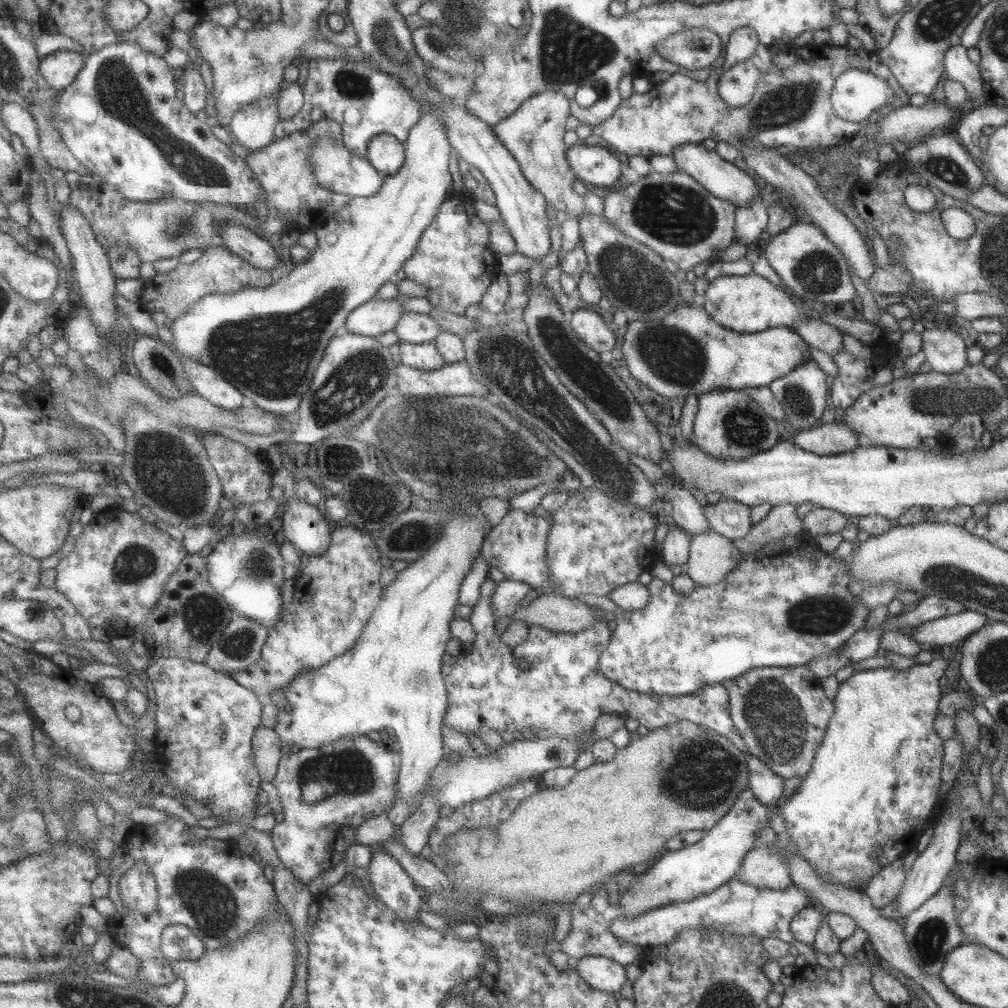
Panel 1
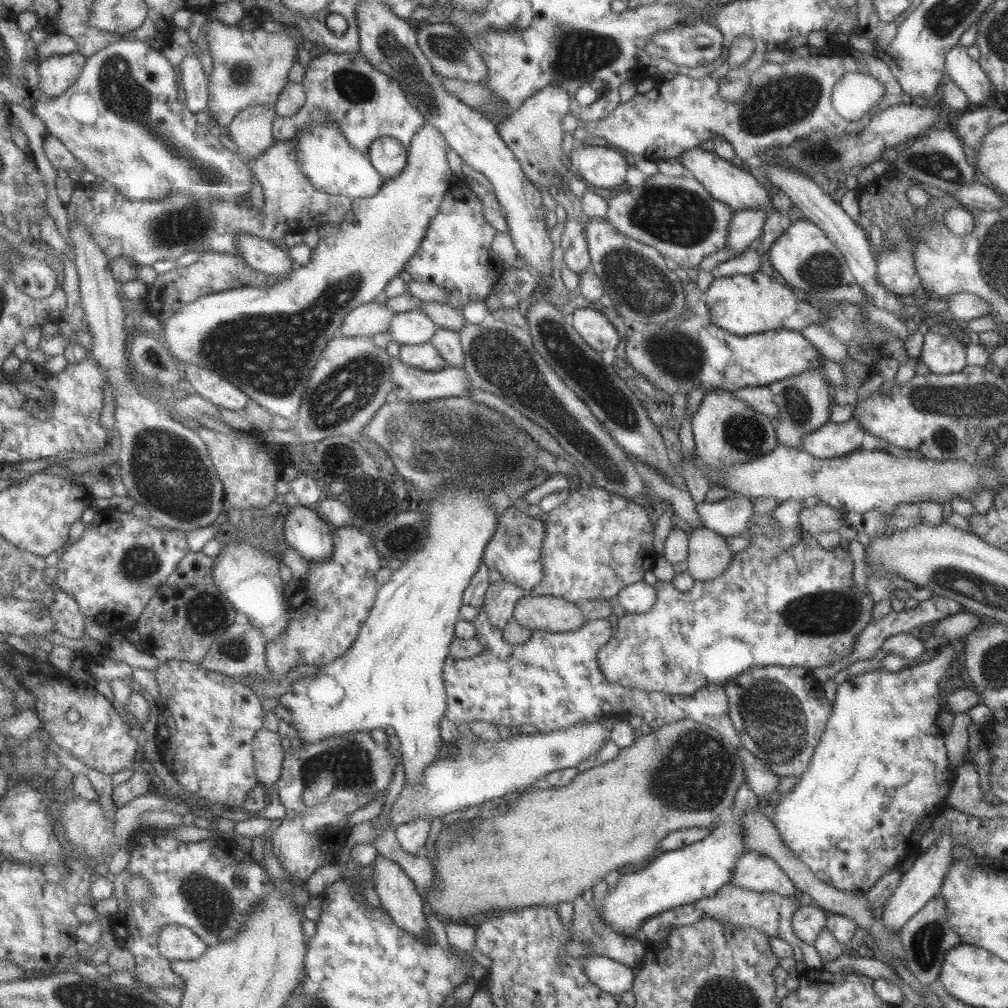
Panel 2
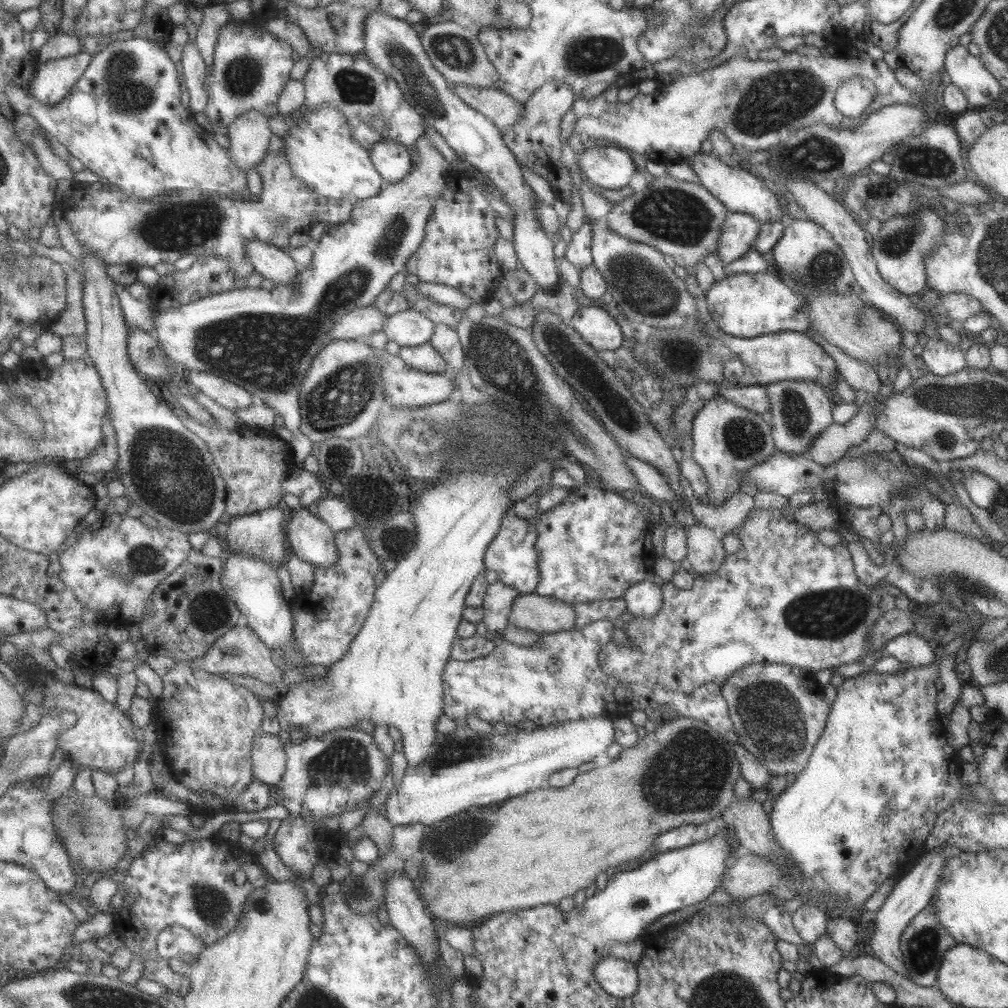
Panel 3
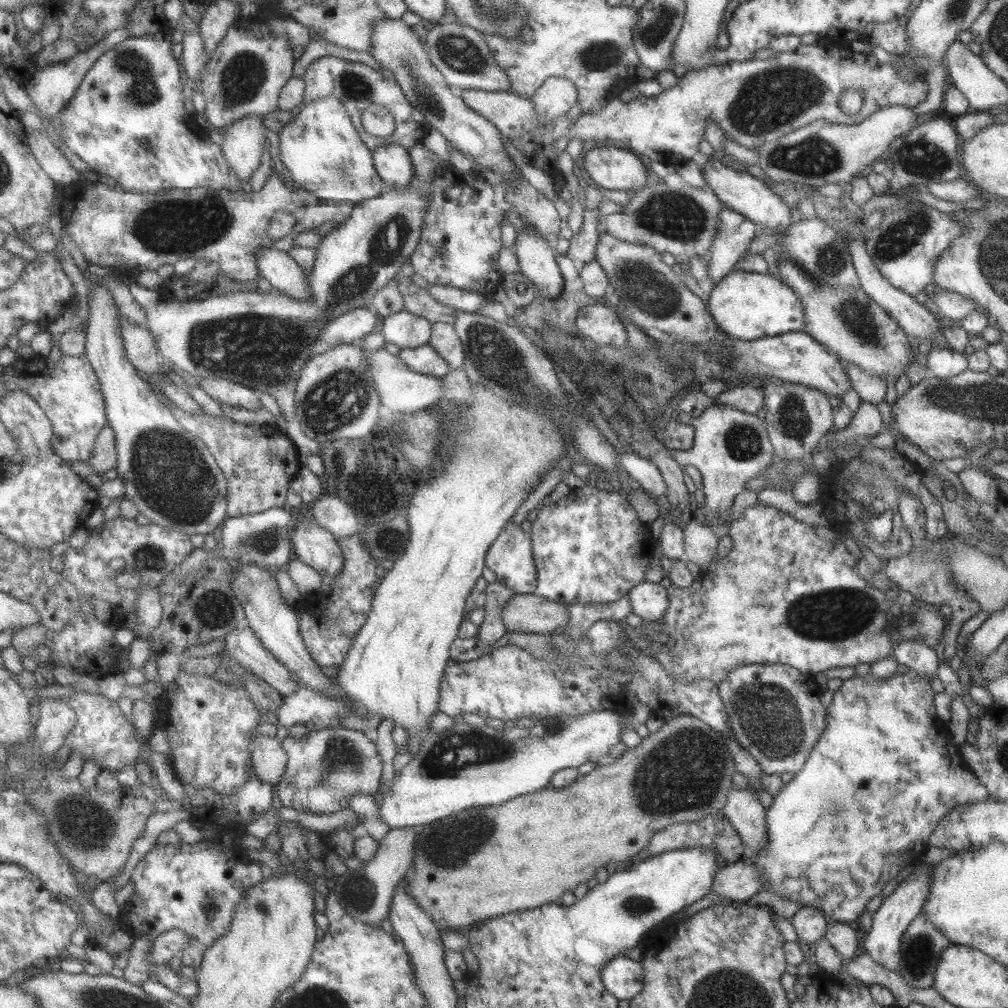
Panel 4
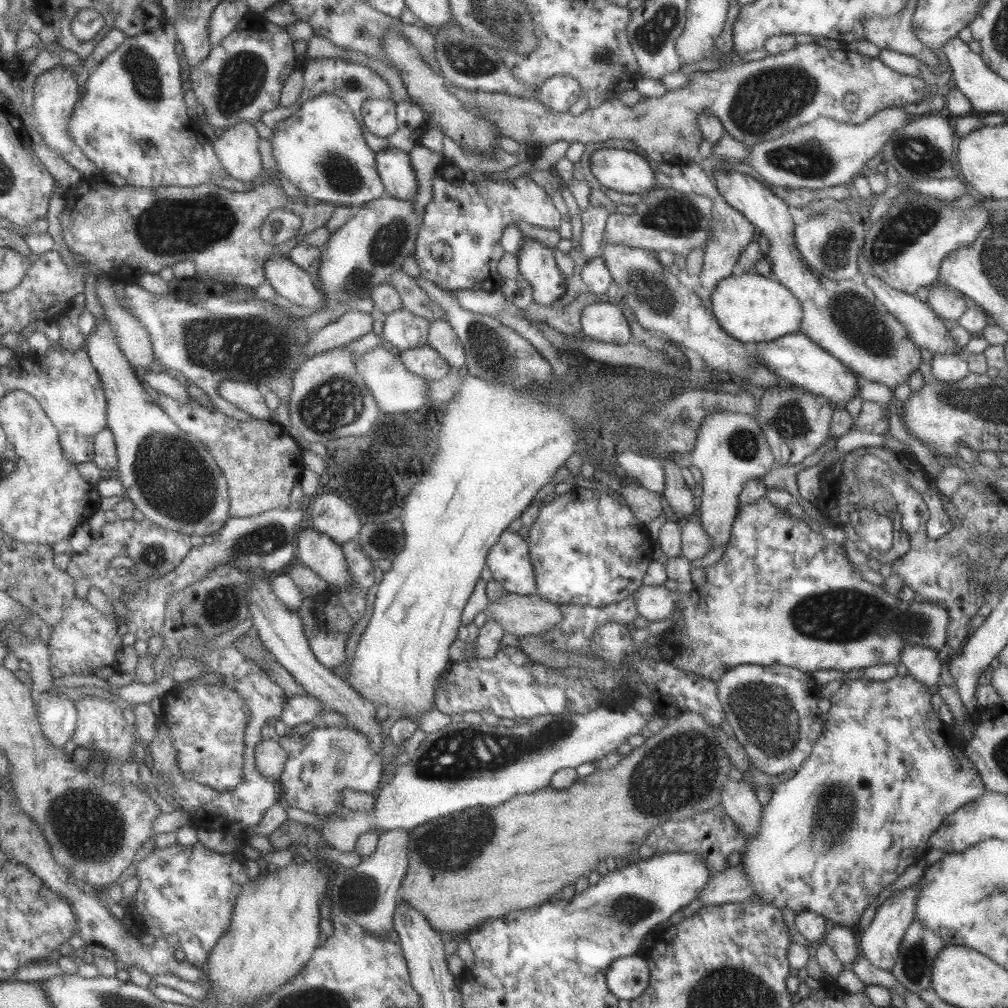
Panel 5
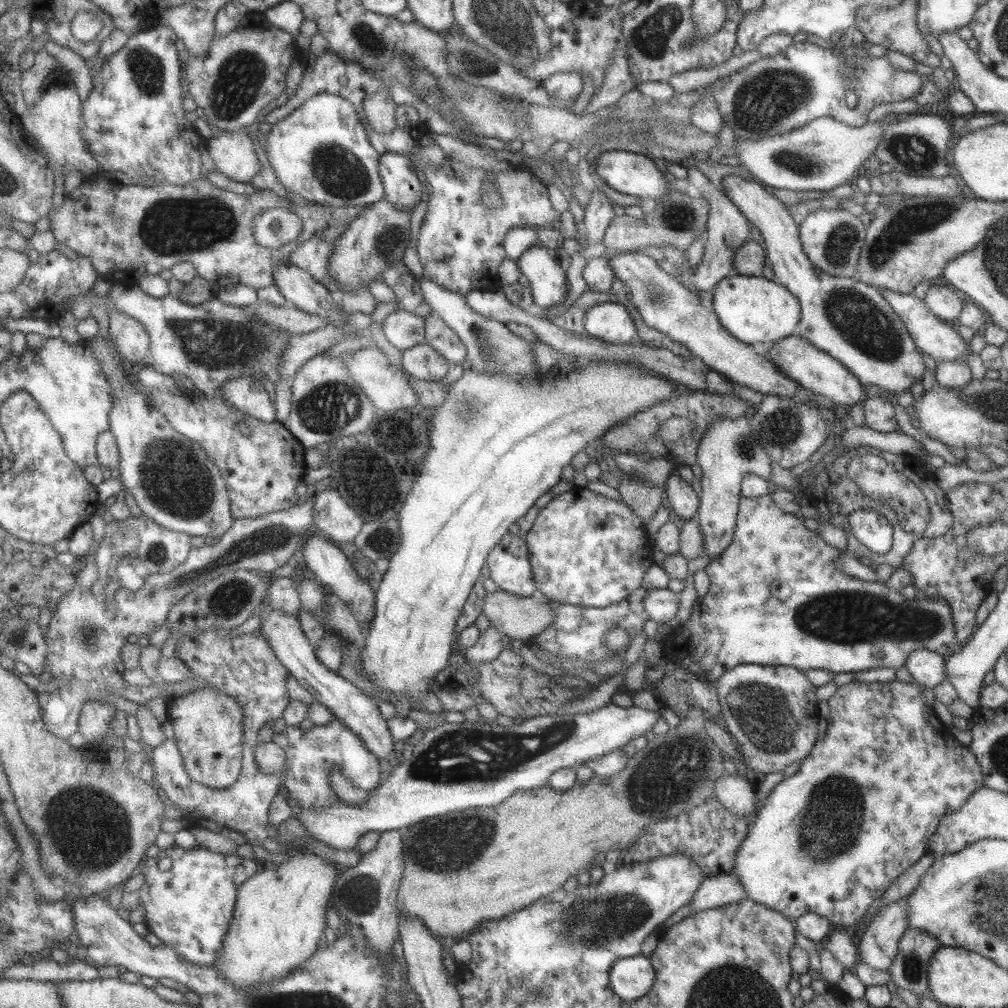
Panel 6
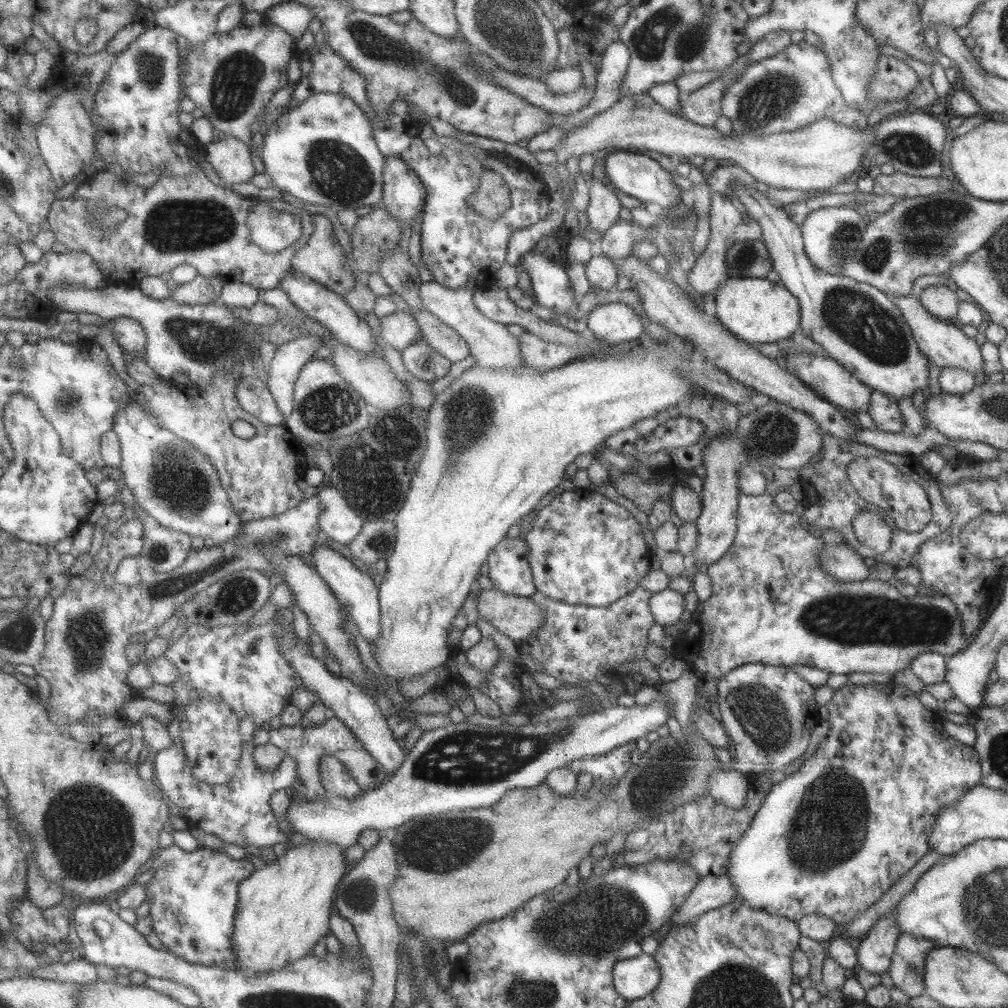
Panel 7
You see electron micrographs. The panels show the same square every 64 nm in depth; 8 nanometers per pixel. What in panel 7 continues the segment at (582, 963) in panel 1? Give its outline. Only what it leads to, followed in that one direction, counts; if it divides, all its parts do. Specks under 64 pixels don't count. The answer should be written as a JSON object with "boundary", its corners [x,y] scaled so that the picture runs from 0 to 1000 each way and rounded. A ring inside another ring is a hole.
{"boundary":[[[644,946],[614,952],[609,957],[609,980],[622,994],[648,984],[654,974],[654,959]]]}

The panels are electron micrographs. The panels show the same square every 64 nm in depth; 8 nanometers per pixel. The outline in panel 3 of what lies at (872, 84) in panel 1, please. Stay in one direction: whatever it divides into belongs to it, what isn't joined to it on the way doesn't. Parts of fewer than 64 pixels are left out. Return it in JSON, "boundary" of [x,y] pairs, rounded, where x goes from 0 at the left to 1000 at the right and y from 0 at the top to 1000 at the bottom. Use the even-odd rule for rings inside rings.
{"boundary":[[[855,79],[841,80],[833,93],[827,95],[828,107],[839,116],[850,117],[856,113],[858,106],[866,100],[870,89],[865,89],[861,82]]]}

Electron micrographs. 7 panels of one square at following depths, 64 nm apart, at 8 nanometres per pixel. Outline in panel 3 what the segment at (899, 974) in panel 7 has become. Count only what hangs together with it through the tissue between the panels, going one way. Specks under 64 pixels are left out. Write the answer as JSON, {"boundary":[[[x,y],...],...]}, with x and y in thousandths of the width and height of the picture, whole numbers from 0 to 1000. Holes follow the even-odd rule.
{"boundary":[[[920,897],[904,912],[892,929],[892,941],[894,941],[896,956],[902,966],[902,972],[914,979],[927,978],[934,951],[938,943],[947,936],[949,935],[939,927],[939,923],[930,915],[930,909],[926,905],[926,897]]]}

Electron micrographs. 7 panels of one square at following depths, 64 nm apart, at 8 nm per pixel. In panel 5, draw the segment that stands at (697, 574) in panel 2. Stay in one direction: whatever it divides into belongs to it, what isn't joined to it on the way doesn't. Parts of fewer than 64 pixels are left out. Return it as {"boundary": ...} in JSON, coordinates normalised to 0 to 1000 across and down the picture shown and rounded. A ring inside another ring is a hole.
{"boundary":[[[692,513],[677,516],[676,521],[676,553],[684,558],[693,555],[705,546],[705,534],[699,530]]]}

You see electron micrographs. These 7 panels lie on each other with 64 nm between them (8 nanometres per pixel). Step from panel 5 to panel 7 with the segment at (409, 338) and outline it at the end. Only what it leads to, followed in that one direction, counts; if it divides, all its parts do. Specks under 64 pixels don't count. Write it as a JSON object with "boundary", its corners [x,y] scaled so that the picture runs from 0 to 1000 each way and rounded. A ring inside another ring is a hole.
{"boundary":[[[403,309],[385,313],[377,320],[379,335],[393,347],[399,349],[418,335],[419,325],[416,317]]]}

